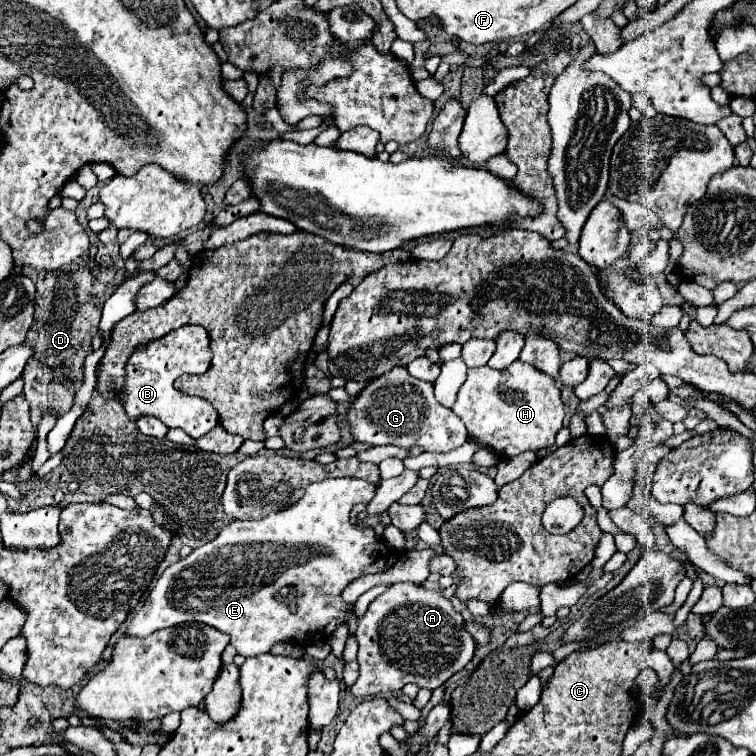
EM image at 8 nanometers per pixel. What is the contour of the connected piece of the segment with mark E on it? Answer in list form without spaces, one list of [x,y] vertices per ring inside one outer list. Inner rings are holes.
[[[336,478],[310,484],[306,494],[294,506],[272,512],[262,520],[234,520],[214,540],[192,550],[190,556],[178,560],[158,578],[148,600],[134,614],[128,624],[130,636],[148,636],[154,630],[178,626],[184,622],[206,622],[232,638],[232,646],[242,654],[268,652],[276,642],[312,644],[316,640],[328,640],[338,624],[346,622],[344,612],[352,610],[352,604],[342,602],[340,592],[352,580],[388,570],[398,554],[392,552],[384,540],[376,540],[374,530],[356,528],[350,522],[350,510],[358,502],[370,502],[376,488],[374,484],[358,478]],[[282,586],[296,586],[300,592],[300,604],[296,612],[282,602],[274,600],[274,592]]]

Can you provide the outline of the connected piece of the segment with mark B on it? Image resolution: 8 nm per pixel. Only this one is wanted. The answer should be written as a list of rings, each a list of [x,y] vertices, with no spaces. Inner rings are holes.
[[[182,326],[178,330],[172,330],[164,338],[150,340],[150,344],[138,346],[130,356],[130,362],[126,362],[126,376],[120,392],[120,402],[126,414],[130,416],[130,420],[136,420],[138,416],[156,416],[168,428],[182,428],[192,438],[204,436],[218,424],[218,412],[210,402],[192,398],[176,390],[172,386],[172,380],[182,374],[202,374],[210,368],[210,364],[210,336],[202,326]]]

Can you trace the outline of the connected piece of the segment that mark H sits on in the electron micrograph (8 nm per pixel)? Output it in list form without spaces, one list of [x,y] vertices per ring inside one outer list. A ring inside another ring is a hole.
[[[522,360],[510,364],[506,372],[490,366],[470,368],[452,410],[458,412],[470,436],[490,446],[502,458],[512,458],[526,450],[538,452],[554,444],[554,436],[564,422],[564,404],[556,382],[532,364],[522,364]]]

